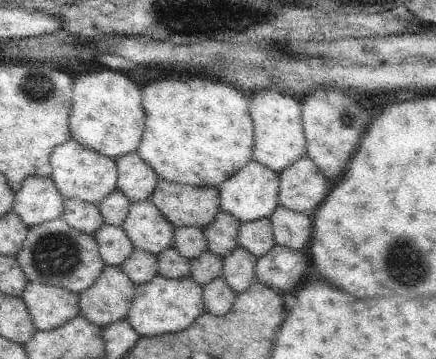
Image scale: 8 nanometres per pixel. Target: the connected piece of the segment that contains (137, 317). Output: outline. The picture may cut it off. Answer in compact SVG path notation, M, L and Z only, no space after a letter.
M158 273L149 283L136 286L126 319L140 337L157 337L187 329L204 311L203 286L195 283L195 279L191 279L190 275L167 279Z

